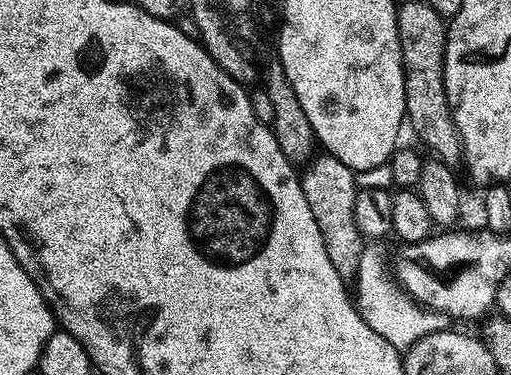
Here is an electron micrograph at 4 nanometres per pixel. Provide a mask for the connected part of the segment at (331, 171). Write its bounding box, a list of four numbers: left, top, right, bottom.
[301,153,366,280]

